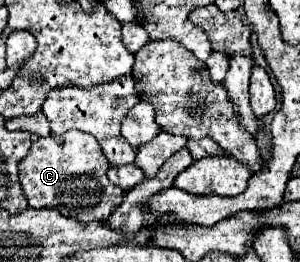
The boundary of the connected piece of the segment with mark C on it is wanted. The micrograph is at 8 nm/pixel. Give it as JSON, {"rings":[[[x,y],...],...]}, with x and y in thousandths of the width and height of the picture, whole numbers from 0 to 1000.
{"rings":[[[267,496],[113,534],[93,595],[60,626],[67,702],[107,794],[187,794],[200,817],[253,824],[273,847],[360,840],[373,794],[407,763],[407,725],[353,672],[360,641],[333,550]]]}

